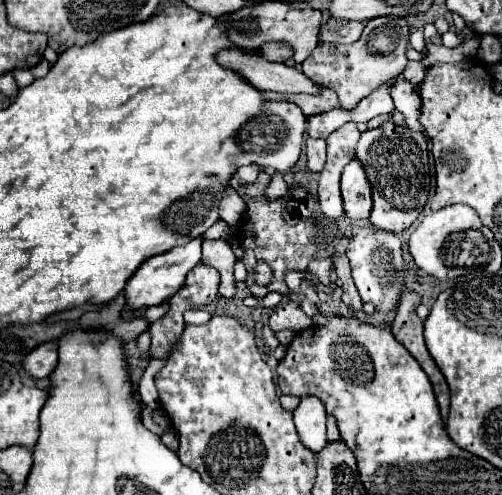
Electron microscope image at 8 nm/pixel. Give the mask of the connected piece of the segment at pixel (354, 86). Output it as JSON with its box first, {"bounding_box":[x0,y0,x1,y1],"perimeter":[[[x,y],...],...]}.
{"bounding_box":[303,17,409,109],"perimeter":[[[375,17],[363,29],[363,35],[357,43],[351,45],[333,45],[319,43],[313,53],[303,63],[303,73],[319,85],[333,89],[343,109],[353,109],[357,103],[375,91],[379,85],[385,85],[397,79],[407,67],[407,45],[409,45],[409,23],[403,17]]]}

